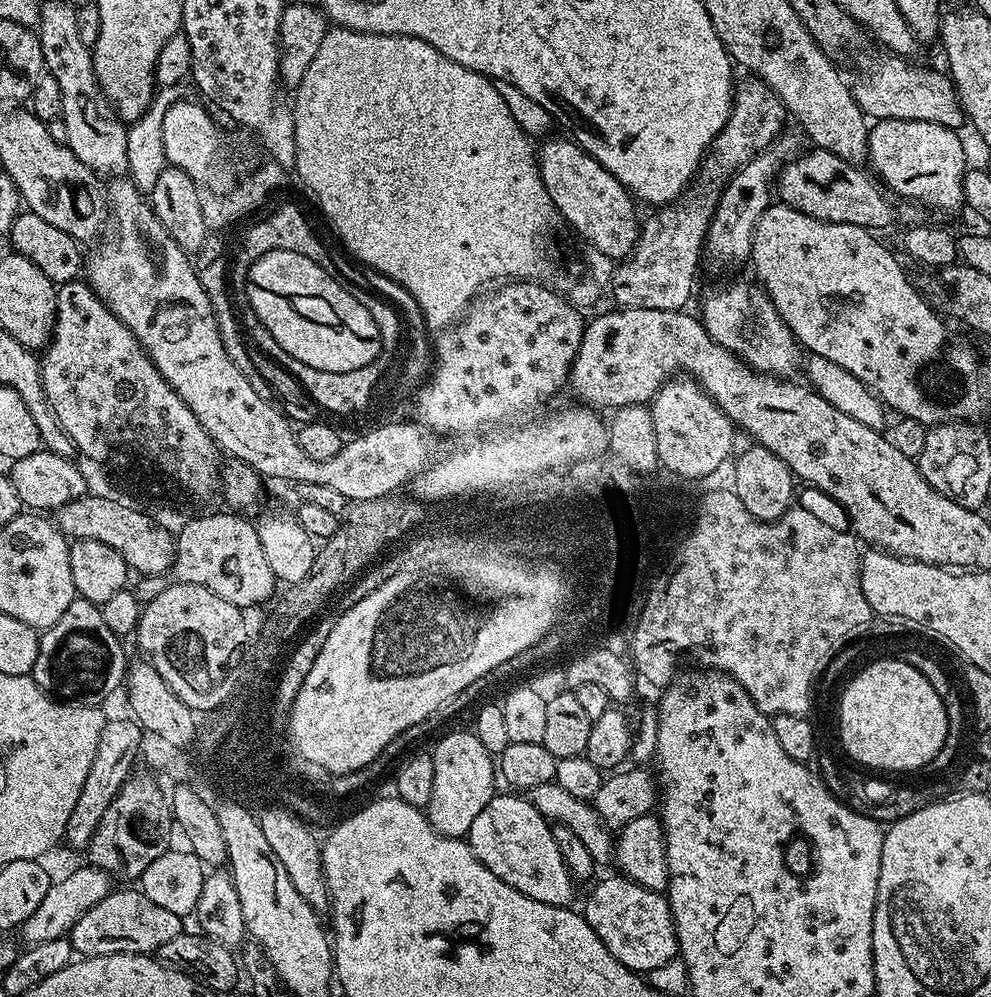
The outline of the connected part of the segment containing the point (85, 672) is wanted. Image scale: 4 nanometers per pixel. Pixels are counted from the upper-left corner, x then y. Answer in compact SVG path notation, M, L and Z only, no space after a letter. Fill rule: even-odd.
M77 598L70 602L66 614L54 622L54 626L43 629L38 646L38 658L34 662L31 670L31 678L42 691L49 696L71 702L73 704L90 704L93 706L103 705L107 696L112 696L116 692L116 687L123 685L126 680L126 663L124 664L124 648L121 637L106 626L105 620L100 613L100 605L92 604L89 600Z

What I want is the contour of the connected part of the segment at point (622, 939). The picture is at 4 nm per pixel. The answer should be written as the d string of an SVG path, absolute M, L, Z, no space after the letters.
M623 874L615 875L606 877L601 884L591 885L592 893L582 907L582 915L590 930L594 930L594 934L602 938L606 950L610 950L610 954L632 972L647 974L657 966L677 959L674 918L667 895L646 890L646 886Z

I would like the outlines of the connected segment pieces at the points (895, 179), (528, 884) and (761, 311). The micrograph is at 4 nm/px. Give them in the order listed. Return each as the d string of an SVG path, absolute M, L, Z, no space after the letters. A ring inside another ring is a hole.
M878 120L868 129L868 160L876 167L875 175L897 197L908 202L917 200L940 212L956 212L964 204L966 171L960 135L957 129L938 126L934 122Z
M520 794L508 795L512 796L493 795L491 802L476 813L474 826L468 828L468 845L506 886L514 886L514 890L526 894L526 898L548 904L552 901L552 882L560 876L560 864L566 866L566 862L562 862L562 850L558 850L558 842L554 842L552 824L534 810L531 802Z
M732 280L725 286L724 292L716 288L705 298L702 313L704 329L710 338L714 338L714 342L718 342L718 346L726 346L726 350L733 352L755 372L766 372L769 376L781 378L791 377L791 372L798 368L796 338L778 314L767 292L759 283L749 280Z

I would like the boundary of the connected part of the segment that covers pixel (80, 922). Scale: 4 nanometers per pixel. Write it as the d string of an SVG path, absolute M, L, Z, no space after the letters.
M124 886L121 892L111 891L96 906L86 910L75 922L70 939L73 953L80 958L110 954L155 954L158 946L166 946L166 942L178 938L185 928L185 921L178 914L150 901L141 890Z

